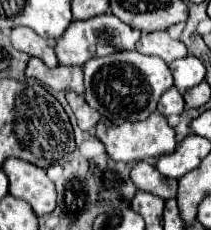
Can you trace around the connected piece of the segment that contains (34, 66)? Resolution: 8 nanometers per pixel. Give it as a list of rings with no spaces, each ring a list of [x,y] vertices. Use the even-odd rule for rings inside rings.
[[[31,57],[27,61],[25,77],[35,79],[45,89],[61,89],[61,91],[75,91],[83,95],[83,69],[81,67],[55,67],[49,69],[41,59]]]

